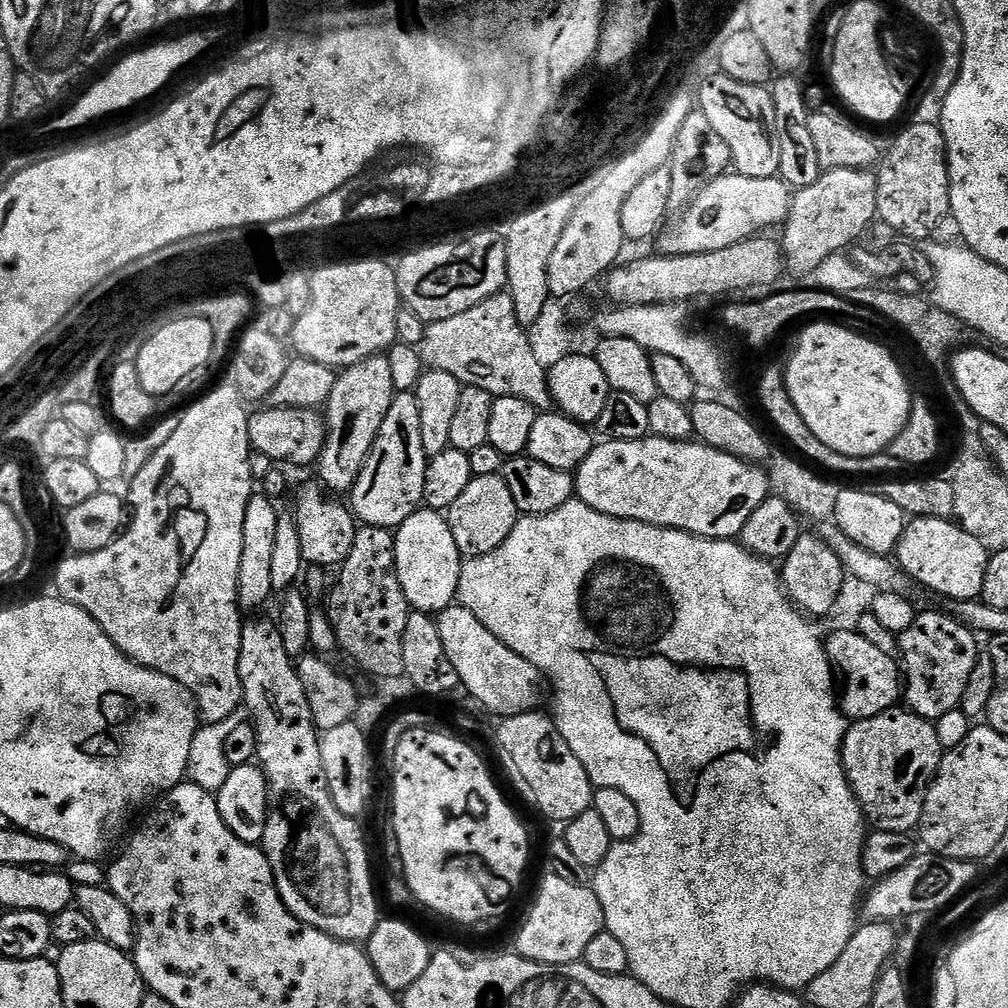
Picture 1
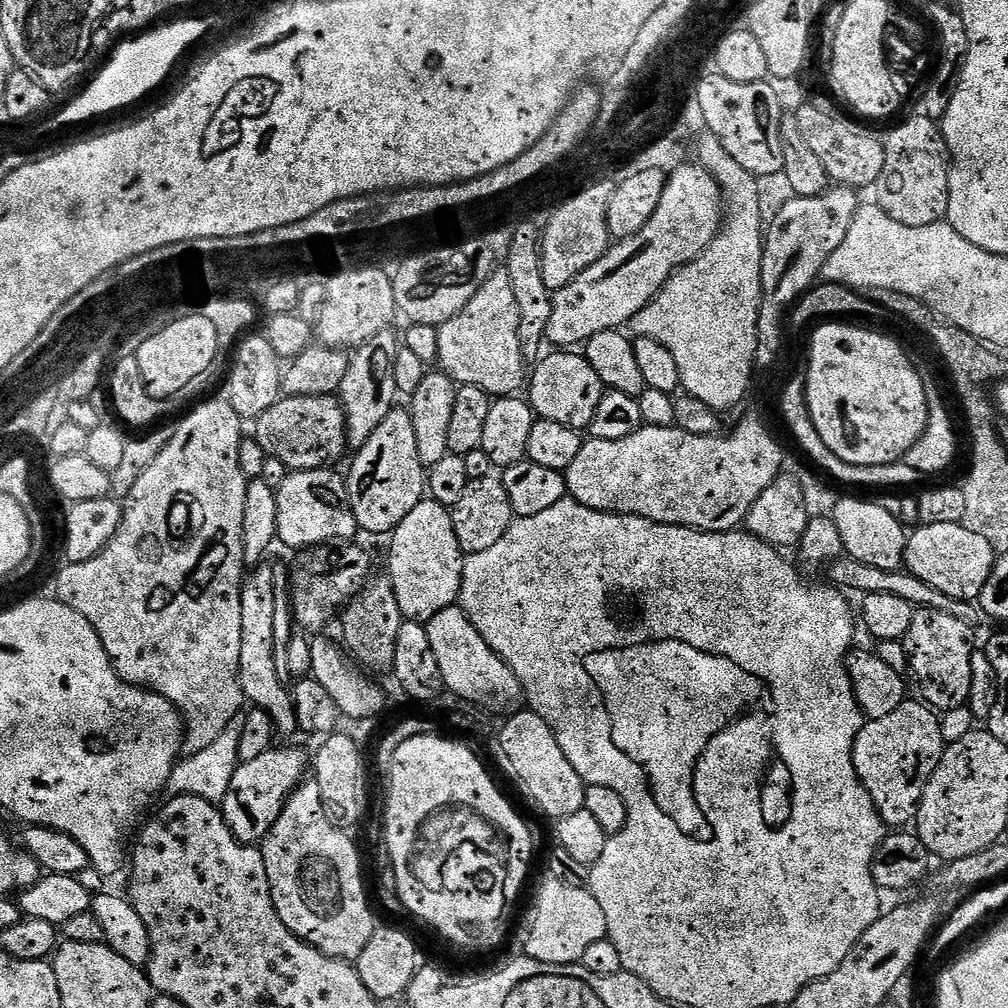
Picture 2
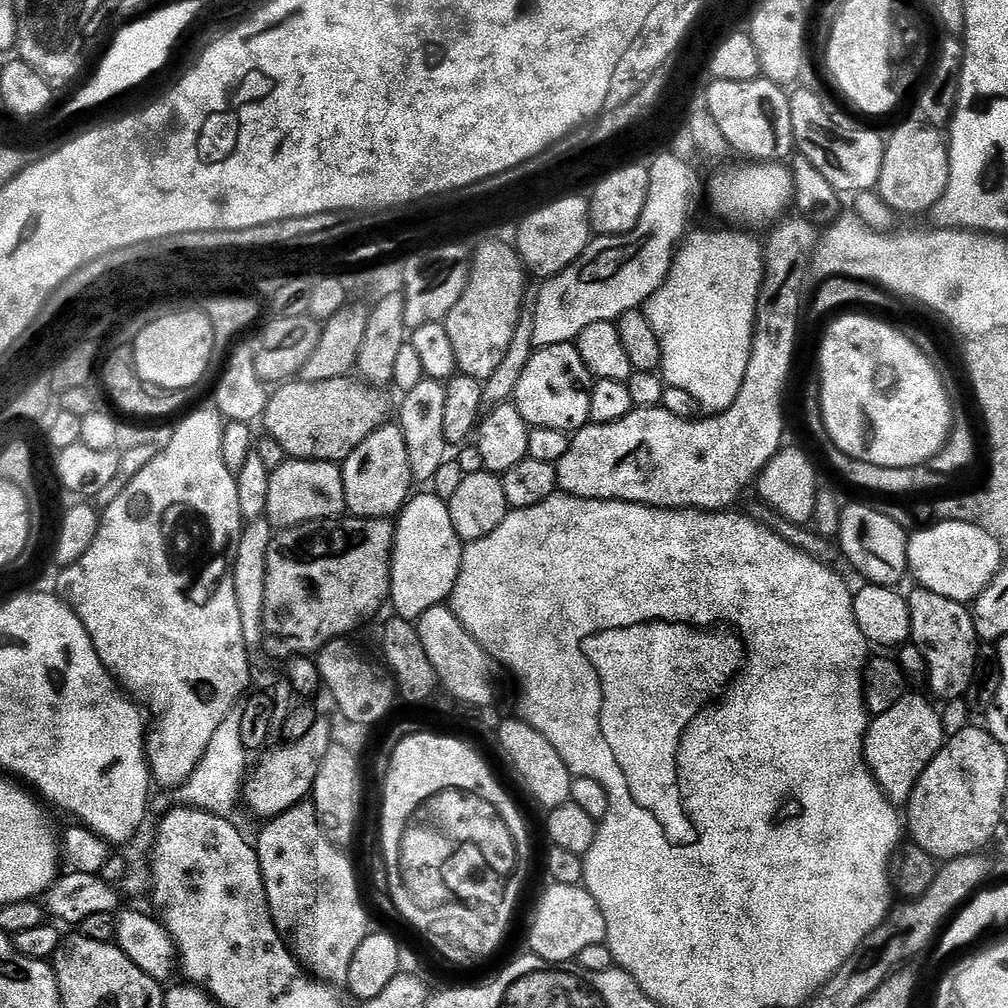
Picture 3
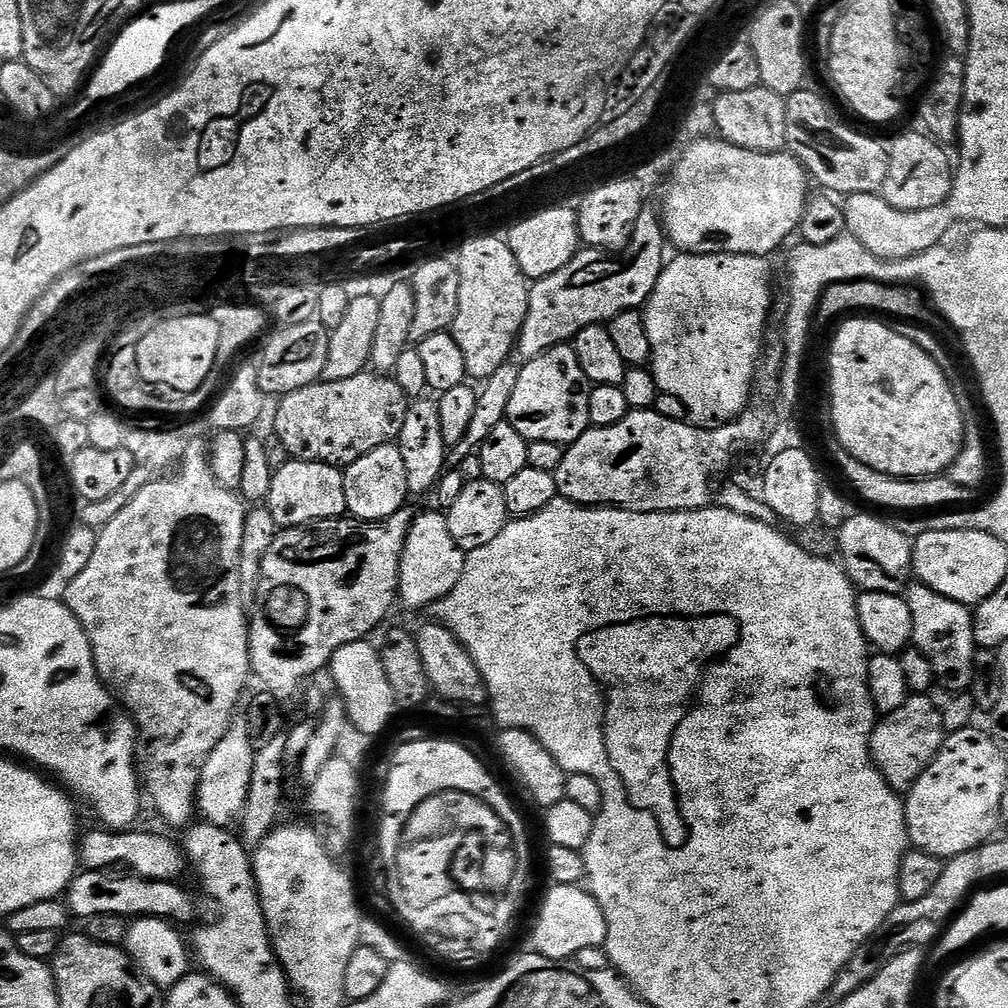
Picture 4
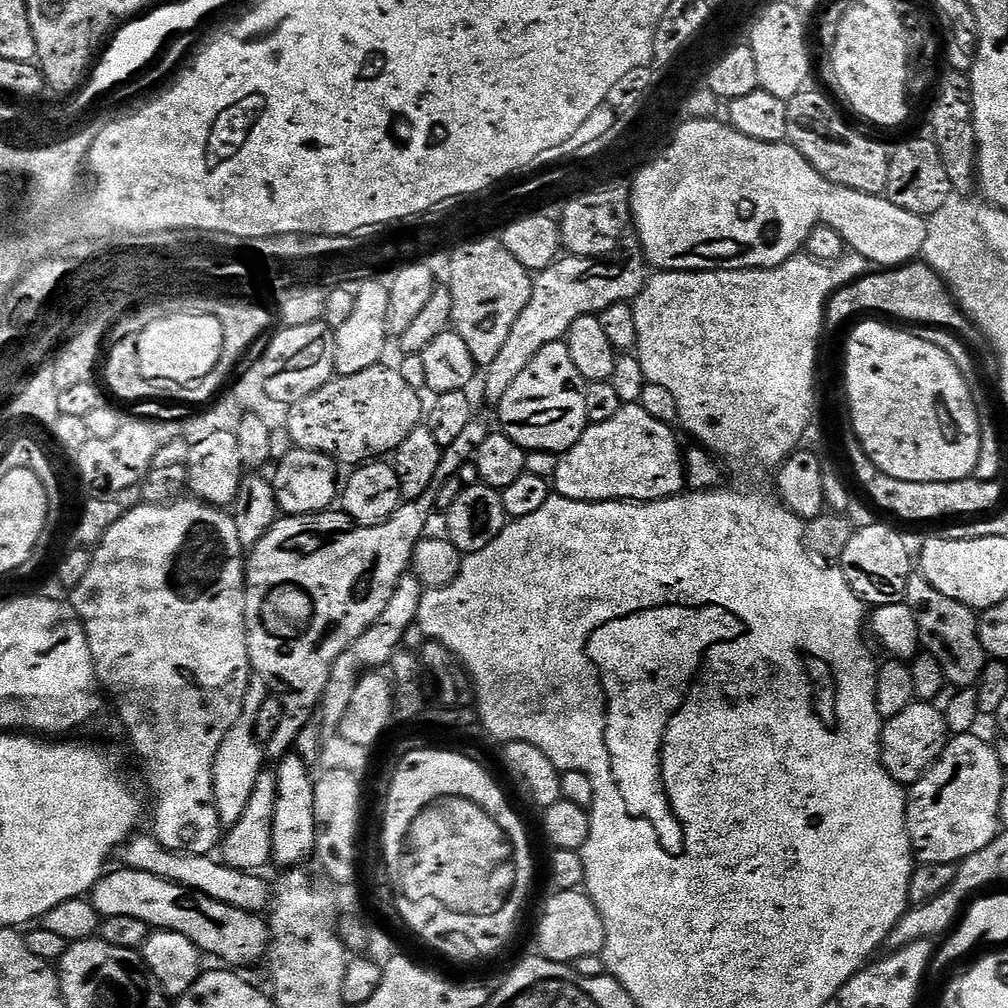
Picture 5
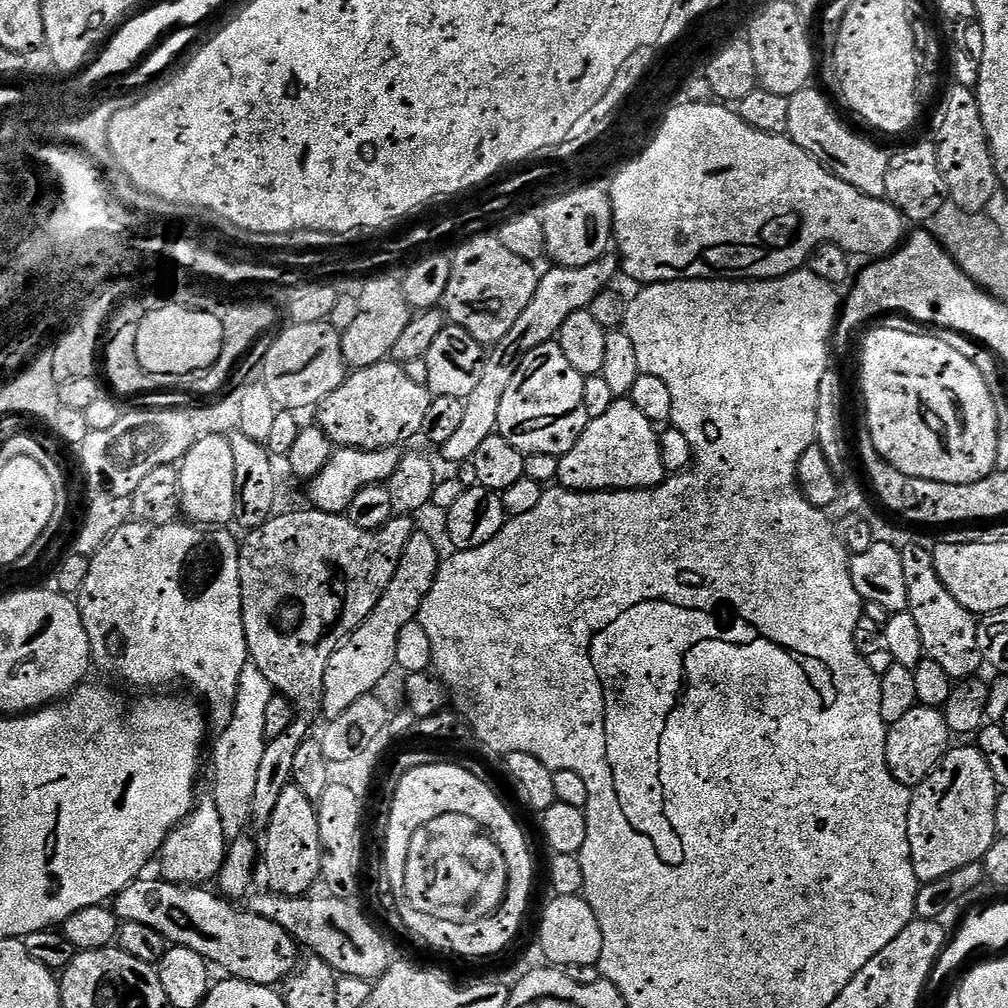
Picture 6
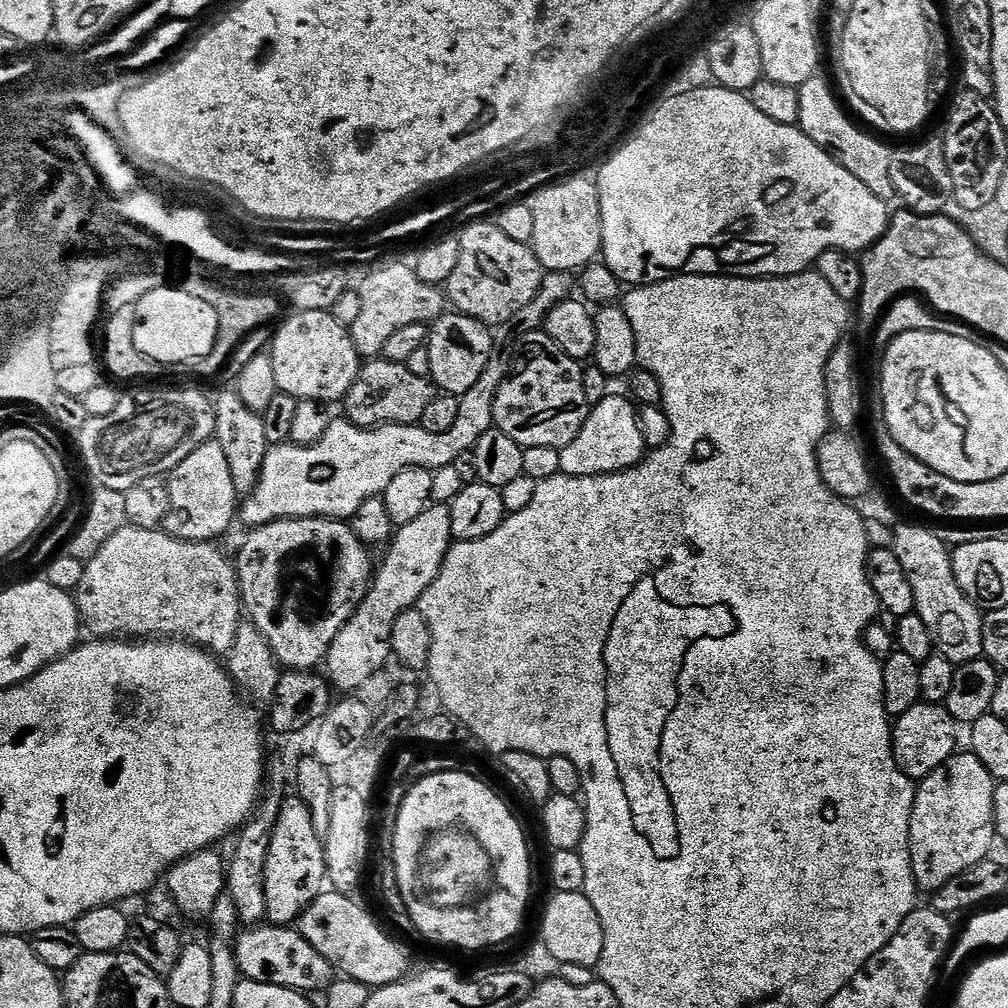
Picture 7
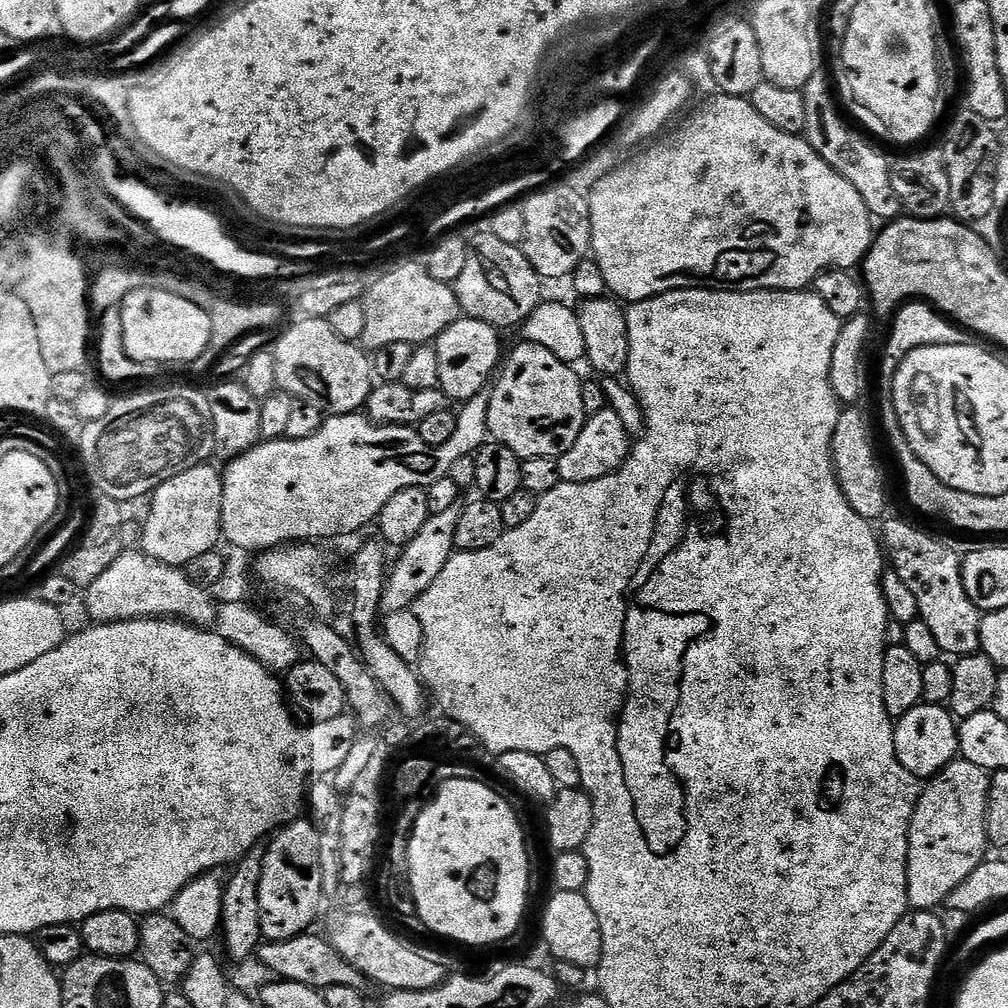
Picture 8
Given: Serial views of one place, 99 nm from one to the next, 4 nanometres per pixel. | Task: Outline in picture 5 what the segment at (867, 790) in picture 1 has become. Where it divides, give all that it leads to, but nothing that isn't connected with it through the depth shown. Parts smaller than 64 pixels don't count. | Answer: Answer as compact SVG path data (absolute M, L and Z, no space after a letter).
M913 702L902 710L902 714L894 714L894 718L884 720L880 733L880 757L890 774L901 786L918 783L936 763L944 752L950 733L944 720L944 713L932 702Z

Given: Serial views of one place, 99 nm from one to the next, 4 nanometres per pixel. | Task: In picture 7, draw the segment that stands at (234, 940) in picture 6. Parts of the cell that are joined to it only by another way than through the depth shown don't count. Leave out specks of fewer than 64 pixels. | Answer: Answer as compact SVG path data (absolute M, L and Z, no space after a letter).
M252 926L241 931L236 941L236 961L245 980L266 982L305 994L323 993L334 979L330 962L292 926Z

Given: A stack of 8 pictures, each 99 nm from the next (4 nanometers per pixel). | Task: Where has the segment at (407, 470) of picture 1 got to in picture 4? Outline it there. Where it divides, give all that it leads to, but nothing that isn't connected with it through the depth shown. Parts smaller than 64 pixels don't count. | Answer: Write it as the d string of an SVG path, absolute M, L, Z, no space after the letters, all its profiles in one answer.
M399 443L384 444L370 450L370 454L362 454L362 458L343 469L343 474L349 517L365 522L389 520L398 509L409 503L406 466L402 463Z

